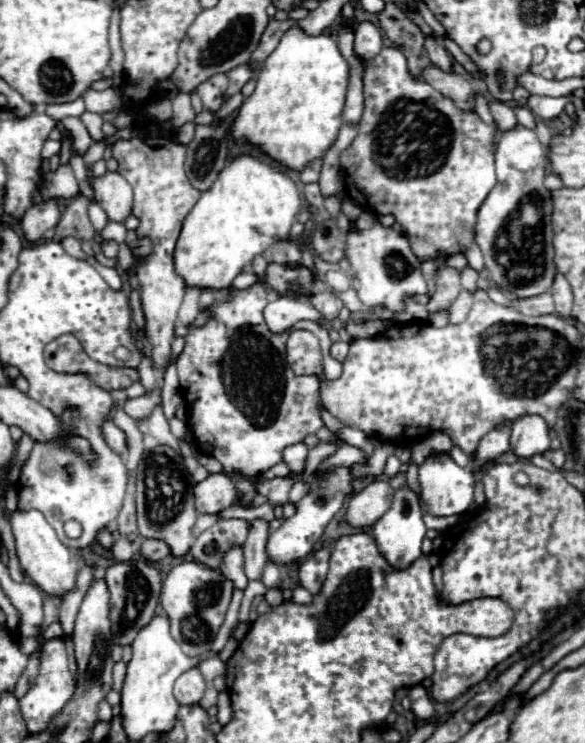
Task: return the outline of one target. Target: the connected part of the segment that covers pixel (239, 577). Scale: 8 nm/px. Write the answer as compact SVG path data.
M239 545L231 547L225 553L219 569L223 571L223 575L227 575L227 579L231 579L235 583L237 589L245 589L247 587L249 579L245 577L245 571L243 571L243 547L239 547Z

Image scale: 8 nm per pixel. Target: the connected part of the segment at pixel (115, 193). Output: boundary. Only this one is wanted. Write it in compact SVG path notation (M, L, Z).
M107 171L101 177L93 177L91 187L95 191L95 201L105 209L111 221L123 221L131 215L133 189L119 173Z

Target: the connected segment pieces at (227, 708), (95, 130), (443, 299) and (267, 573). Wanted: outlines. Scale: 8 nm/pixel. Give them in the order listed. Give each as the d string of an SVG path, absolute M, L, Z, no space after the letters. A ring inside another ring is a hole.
M221 691L221 693L219 693L217 707L219 707L217 719L219 719L219 723L221 723L221 725L225 725L225 723L227 723L227 721L233 717L233 713L231 713L231 701L229 701L229 695L227 695L227 691Z
M85 111L85 113L81 115L81 121L85 123L85 127L89 129L89 133L91 133L91 137L93 137L93 139L97 139L97 141L99 141L99 139L103 137L103 131L101 131L101 125L103 125L103 119L101 119L101 115Z
M441 267L435 273L435 293L431 297L431 303L427 303L429 311L437 311L437 309L445 309L451 307L451 303L455 301L455 297L461 291L461 279L459 279L459 271L455 267Z
M267 561L267 565L265 565L265 569L263 569L263 577L261 577L261 581L265 583L265 587L267 589L271 589L271 587L277 587L279 585L279 567L277 567L277 563L275 561Z

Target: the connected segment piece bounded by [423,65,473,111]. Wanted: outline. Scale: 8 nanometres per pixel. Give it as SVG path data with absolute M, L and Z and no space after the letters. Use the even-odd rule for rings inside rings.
M429 65L423 69L423 81L427 81L449 99L455 99L455 103L459 103L459 107L465 111L473 109L473 87L463 75L455 71L443 71L437 65Z

